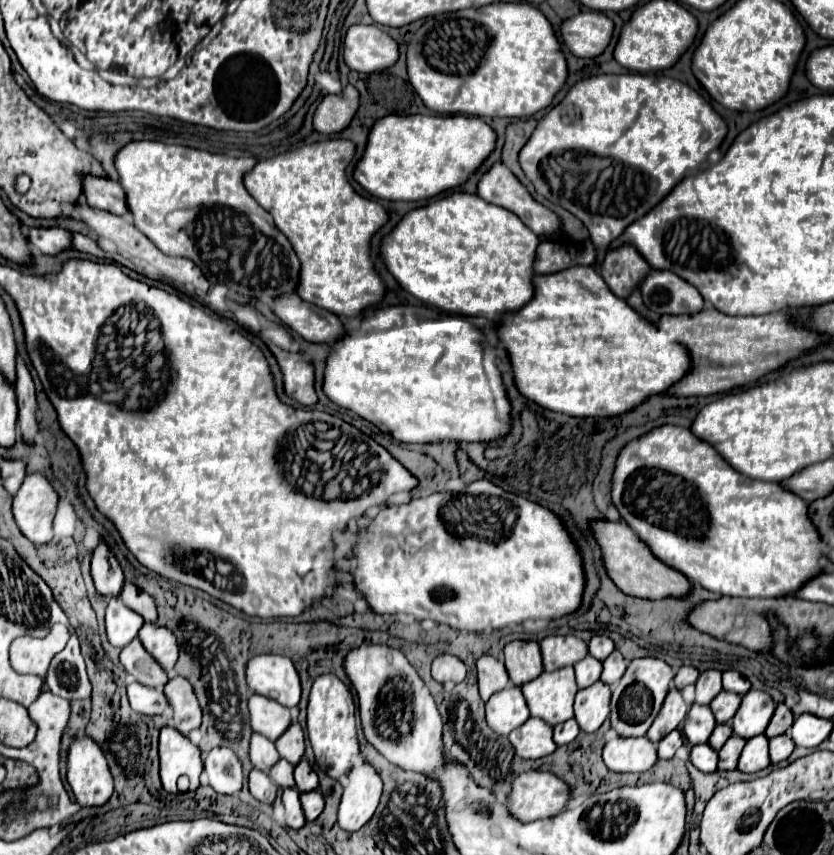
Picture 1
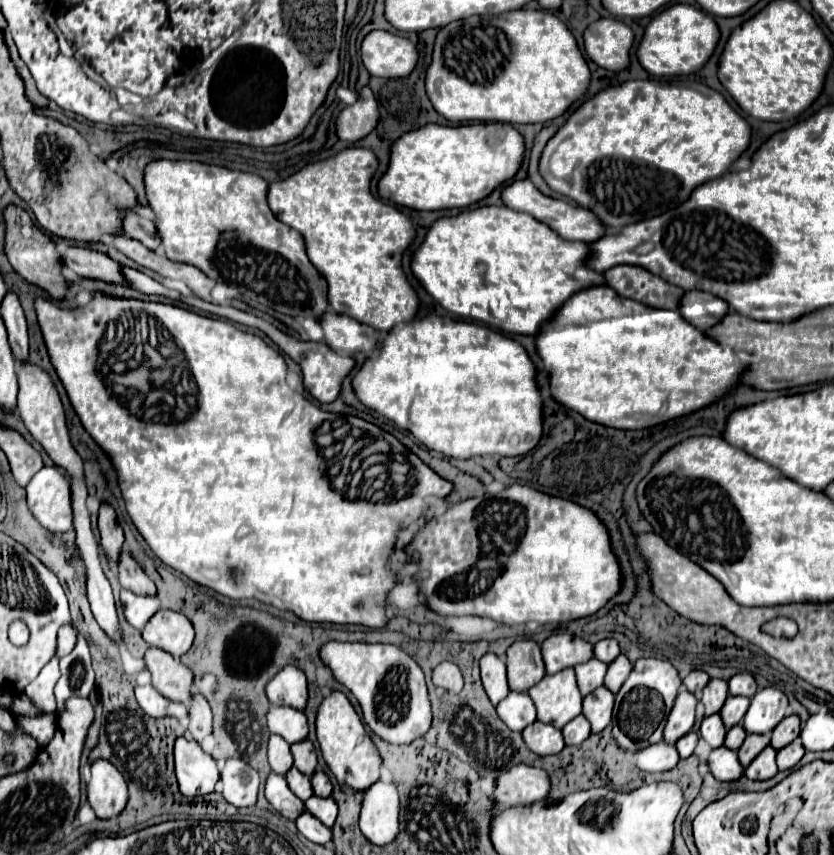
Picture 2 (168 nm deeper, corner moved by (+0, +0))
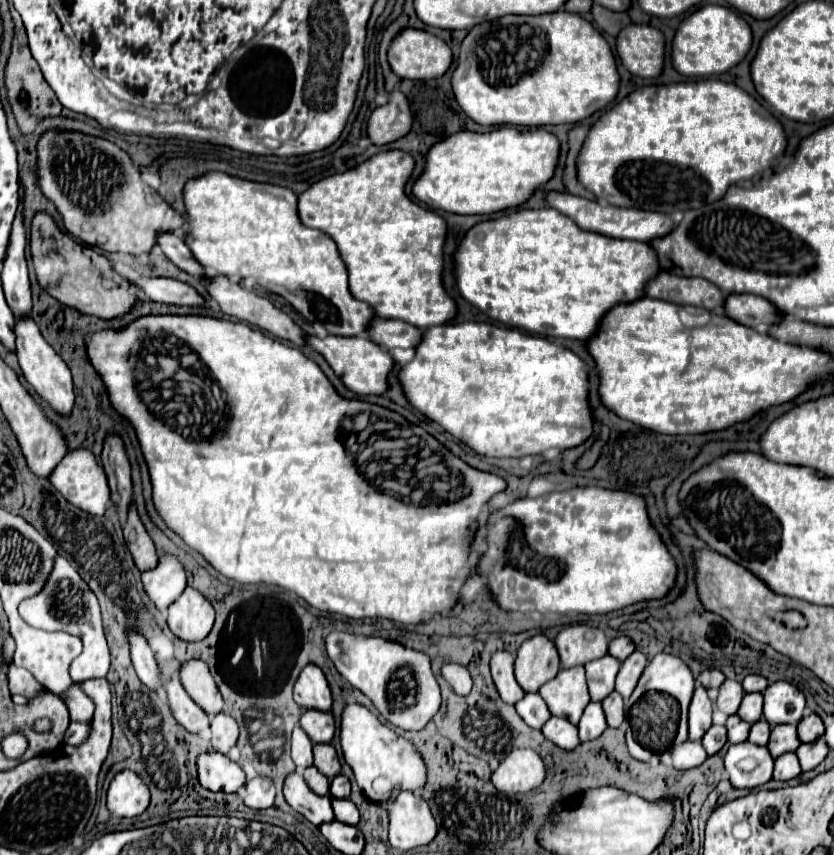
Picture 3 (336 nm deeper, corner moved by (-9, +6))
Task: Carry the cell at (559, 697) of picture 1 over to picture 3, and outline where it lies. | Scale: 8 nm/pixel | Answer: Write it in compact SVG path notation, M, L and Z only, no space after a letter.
M561 669L555 679L551 679L539 689L539 695L543 697L553 715L565 717L577 725L585 707L591 701L585 683L585 669Z

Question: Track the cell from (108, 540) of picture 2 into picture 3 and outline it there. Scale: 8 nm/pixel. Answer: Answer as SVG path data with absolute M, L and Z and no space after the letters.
M107 433L101 461L109 479L111 499L119 503L119 511L125 511L131 503L131 469L123 439L117 433Z

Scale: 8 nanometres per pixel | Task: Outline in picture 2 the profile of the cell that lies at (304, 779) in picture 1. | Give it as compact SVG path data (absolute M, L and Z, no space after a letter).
M314 771L312 777L310 777L310 781L312 781L314 795L318 795L318 797L330 797L330 793L332 793L332 783L330 783L330 779L326 777L324 771Z

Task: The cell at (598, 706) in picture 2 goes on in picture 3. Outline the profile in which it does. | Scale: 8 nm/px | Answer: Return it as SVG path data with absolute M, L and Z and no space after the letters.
M613 691L605 701L603 701L603 711L607 717L609 727L619 727L625 719L625 707L623 707L623 697Z

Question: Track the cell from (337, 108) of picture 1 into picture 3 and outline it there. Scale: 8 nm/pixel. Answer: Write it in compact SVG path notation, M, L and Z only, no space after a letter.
M395 91L389 97L389 103L375 109L369 119L369 139L375 145L387 145L395 139L401 139L411 131L413 113L409 109L409 99Z

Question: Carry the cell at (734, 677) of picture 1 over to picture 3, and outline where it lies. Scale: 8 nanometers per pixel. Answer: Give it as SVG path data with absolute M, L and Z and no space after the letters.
M747 675L743 679L743 689L747 693L753 693L753 691L759 691L761 693L761 691L767 689L767 685L769 685L769 681L765 677L761 677L761 675Z

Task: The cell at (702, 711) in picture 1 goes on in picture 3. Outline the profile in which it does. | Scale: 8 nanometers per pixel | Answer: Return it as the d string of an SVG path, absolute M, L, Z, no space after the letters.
M731 715L727 719L727 735L729 735L729 743L743 743L749 737L749 729L751 725L745 723L739 715Z

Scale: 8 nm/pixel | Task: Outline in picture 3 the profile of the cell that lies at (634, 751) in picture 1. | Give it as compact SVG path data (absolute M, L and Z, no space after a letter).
M687 741L683 743L683 747L673 747L671 757L673 757L675 769L693 769L705 763L707 751L699 741Z

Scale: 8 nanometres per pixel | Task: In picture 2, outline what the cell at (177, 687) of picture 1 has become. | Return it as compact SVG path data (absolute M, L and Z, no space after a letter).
M194 693L194 695L190 697L190 703L188 703L188 717L190 717L188 731L190 731L190 735L192 735L196 741L204 739L204 737L212 731L210 705L208 705L208 701L206 701L200 693Z

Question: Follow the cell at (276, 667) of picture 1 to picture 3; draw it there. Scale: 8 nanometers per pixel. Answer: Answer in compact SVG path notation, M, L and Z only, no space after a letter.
M307 665L295 683L295 701L305 709L331 711L333 697L323 671L317 665Z

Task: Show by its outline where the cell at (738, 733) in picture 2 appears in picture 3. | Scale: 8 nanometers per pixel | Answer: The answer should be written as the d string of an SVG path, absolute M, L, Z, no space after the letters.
M761 719L759 723L753 723L751 733L749 733L749 741L755 745L767 745L771 735L771 725L765 723L765 719Z

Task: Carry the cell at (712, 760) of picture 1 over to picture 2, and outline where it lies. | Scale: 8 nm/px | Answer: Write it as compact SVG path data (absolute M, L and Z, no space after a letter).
M718 747L718 749L710 751L708 767L710 767L710 773L718 781L734 781L744 773L744 767L738 765L736 753L726 747Z

